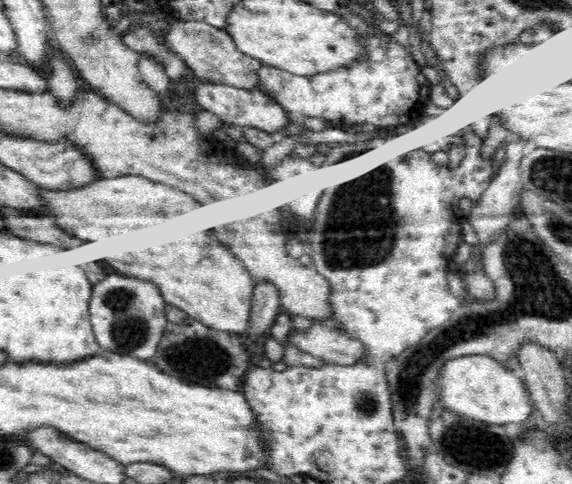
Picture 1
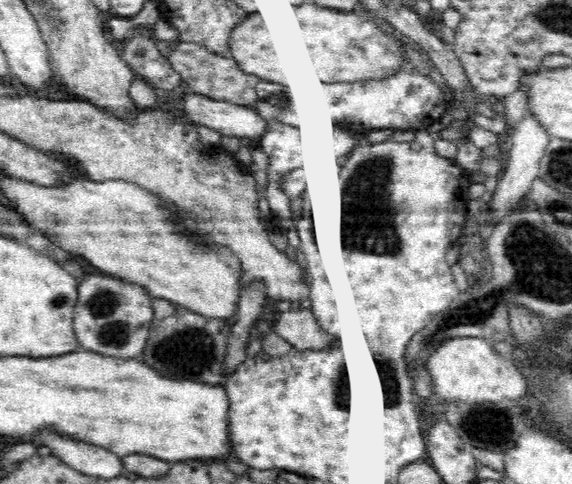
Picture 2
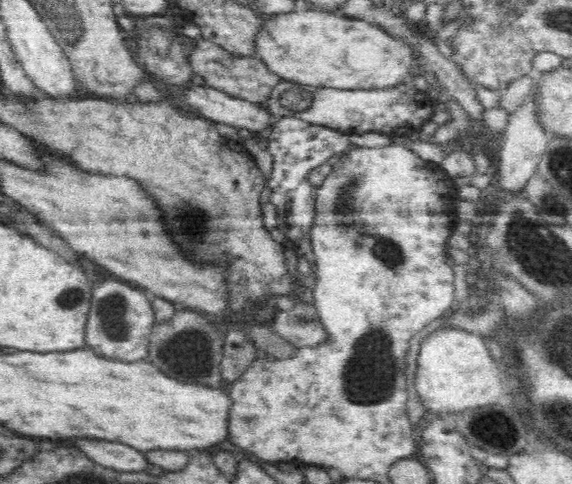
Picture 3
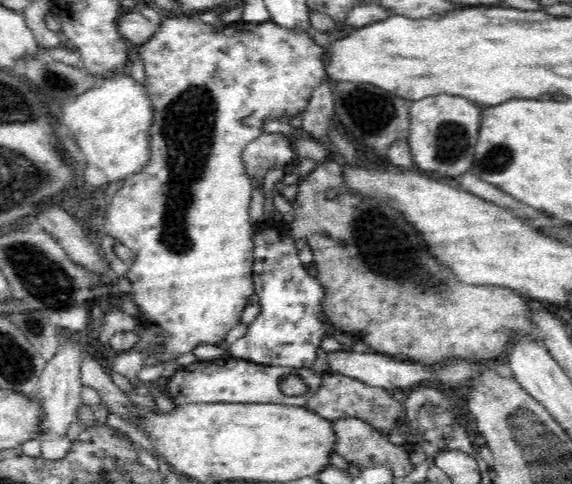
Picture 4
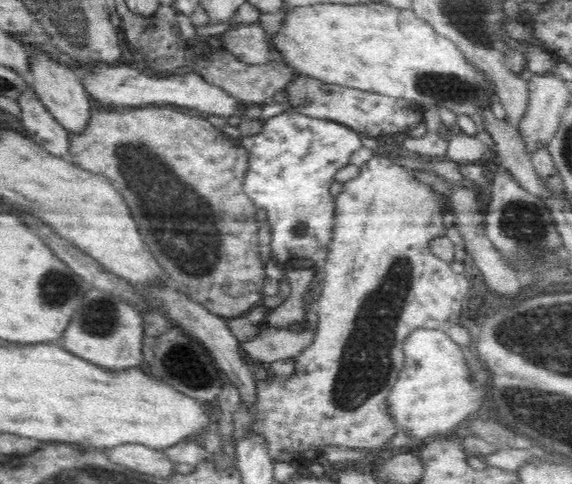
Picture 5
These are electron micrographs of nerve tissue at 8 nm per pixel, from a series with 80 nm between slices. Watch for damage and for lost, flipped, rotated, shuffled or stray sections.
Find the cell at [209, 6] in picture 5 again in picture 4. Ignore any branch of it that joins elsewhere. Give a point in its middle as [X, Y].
[376, 483]

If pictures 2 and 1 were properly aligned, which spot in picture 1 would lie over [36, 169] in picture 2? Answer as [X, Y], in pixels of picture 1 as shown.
[40, 165]

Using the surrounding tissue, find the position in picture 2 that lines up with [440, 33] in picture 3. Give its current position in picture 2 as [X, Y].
[451, 32]

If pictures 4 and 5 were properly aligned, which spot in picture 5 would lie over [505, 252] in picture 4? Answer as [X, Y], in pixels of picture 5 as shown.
[68, 194]

